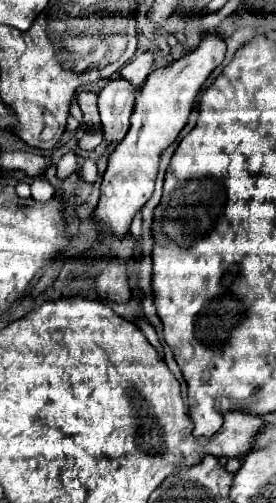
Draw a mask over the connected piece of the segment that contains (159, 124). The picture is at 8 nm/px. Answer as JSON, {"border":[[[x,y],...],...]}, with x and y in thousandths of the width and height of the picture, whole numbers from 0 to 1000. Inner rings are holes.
{"border":[[[754,64],[688,107],[623,123],[616,131],[558,139],[522,171],[500,179],[471,258],[457,274],[406,298],[391,334],[370,350],[362,402],[341,417],[341,429],[370,453],[399,453],[428,469],[449,469],[464,461],[486,425],[536,402],[558,382],[580,306],[645,274],[645,266],[674,250],[732,167],[768,147],[768,139],[804,127],[812,107],[812,72],[790,64]]]}

